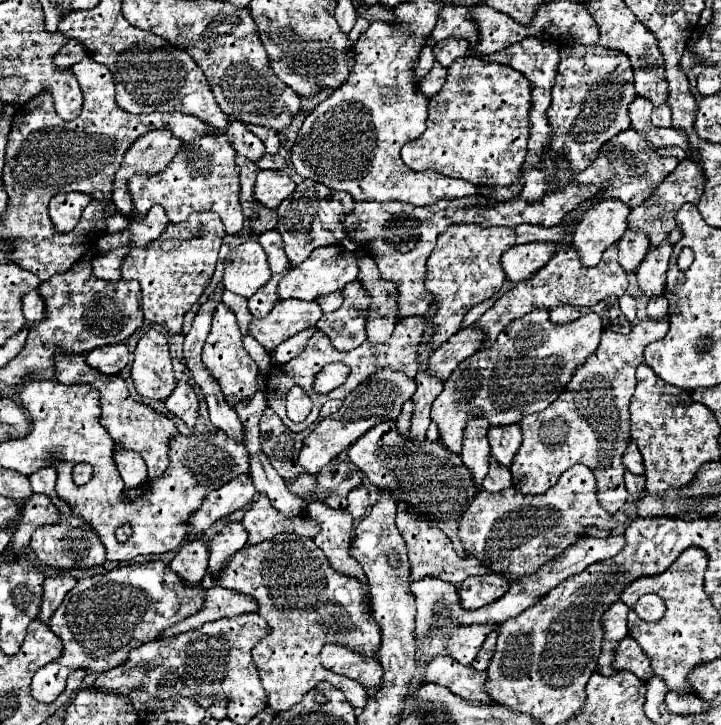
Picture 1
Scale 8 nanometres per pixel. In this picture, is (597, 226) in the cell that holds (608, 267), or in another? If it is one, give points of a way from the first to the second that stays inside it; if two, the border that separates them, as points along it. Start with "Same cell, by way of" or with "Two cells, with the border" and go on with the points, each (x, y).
Two cells, with the border (568, 242), (578, 253), (582, 265), (587, 268), (595, 267), (601, 261), (604, 251), (608, 247), (617, 244)

